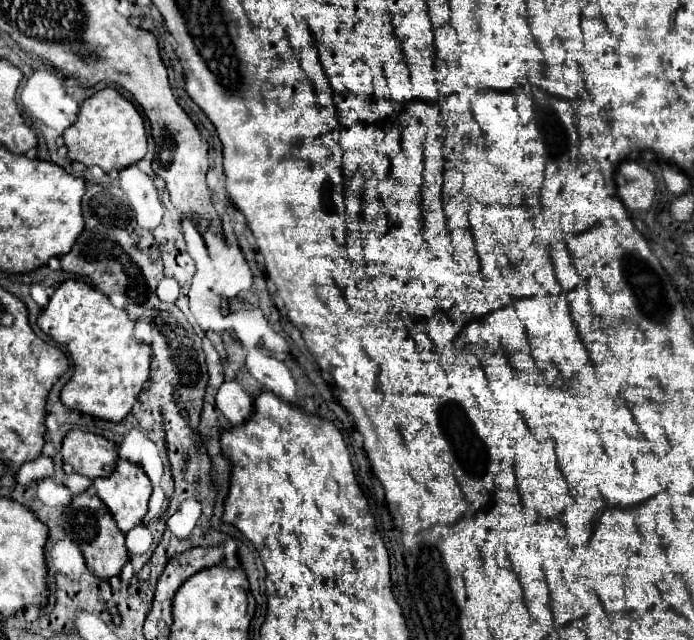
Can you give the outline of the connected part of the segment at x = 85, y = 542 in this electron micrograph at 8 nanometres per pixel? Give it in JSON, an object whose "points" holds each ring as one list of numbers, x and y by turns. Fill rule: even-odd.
{"points":[[88,490,72,496,72,502,66,506,66,512,64,512,64,532,70,540,78,544,86,560,86,566,96,576,108,580,120,574,122,566,128,560,126,546,124,546,124,534,118,530,118,526,114,526,112,514,106,510,104,502,100,502,98,496,92,496]]}

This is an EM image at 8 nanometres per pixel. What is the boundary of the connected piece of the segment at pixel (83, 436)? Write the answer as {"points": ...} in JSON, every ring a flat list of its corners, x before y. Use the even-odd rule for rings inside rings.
{"points":[[70,430,64,436,60,452,74,472,90,480,112,474,118,458,116,446,110,440,80,430]]}

